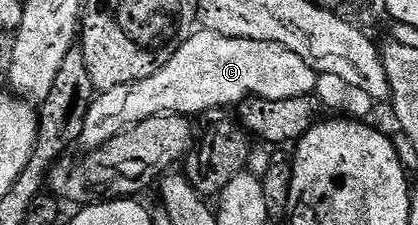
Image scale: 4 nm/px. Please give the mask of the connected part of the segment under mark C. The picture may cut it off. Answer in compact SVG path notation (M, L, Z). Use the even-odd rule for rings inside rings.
M196 30L157 74L149 74L149 78L141 78L141 82L125 83L98 93L85 114L78 147L83 150L100 148L133 125L154 116L195 118L200 112L214 108L238 106L246 96L270 100L310 96L315 91L316 75L301 58L297 58L297 54L293 54L293 50L285 50L280 44Z

